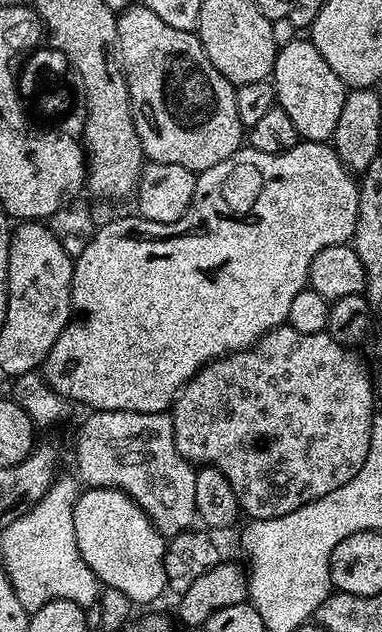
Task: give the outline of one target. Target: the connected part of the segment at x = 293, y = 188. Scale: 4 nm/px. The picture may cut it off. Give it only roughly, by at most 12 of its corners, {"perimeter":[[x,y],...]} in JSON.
{"perimeter":[[330,142],[240,148],[74,259],[45,382],[160,414],[356,232]]}

